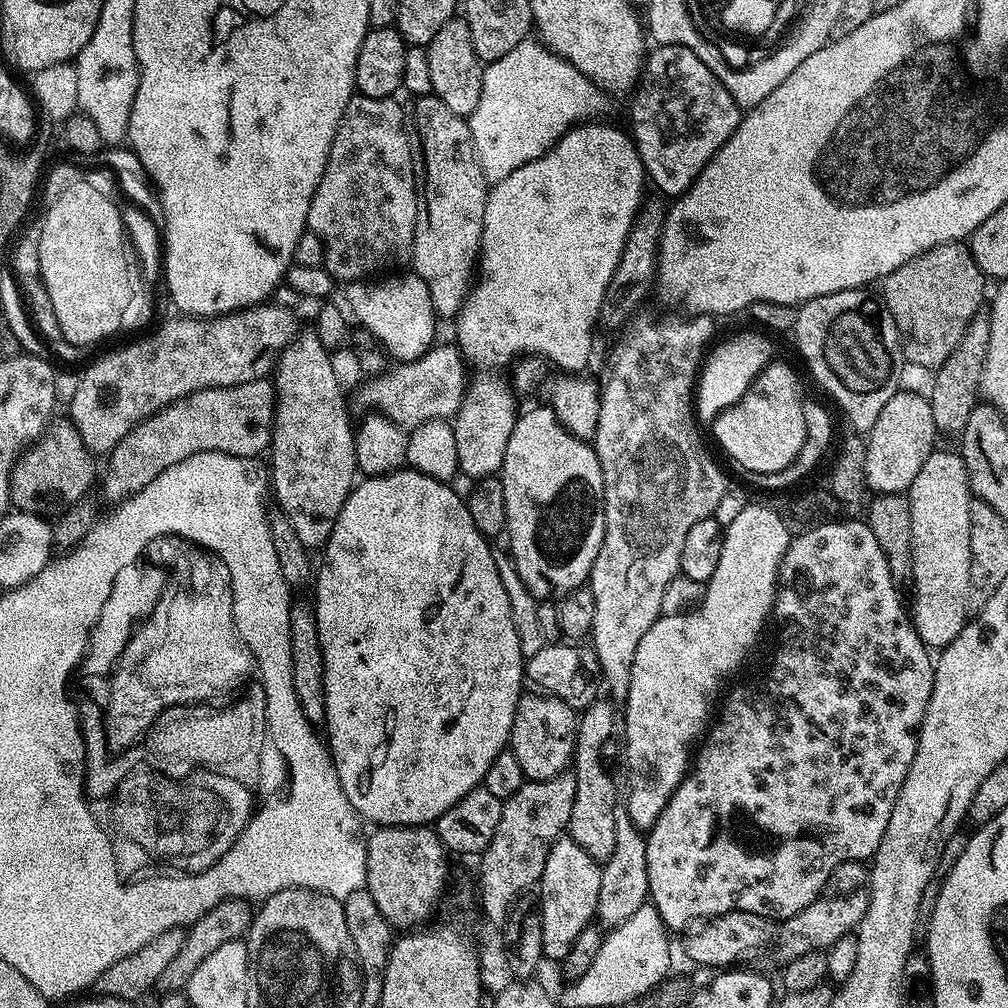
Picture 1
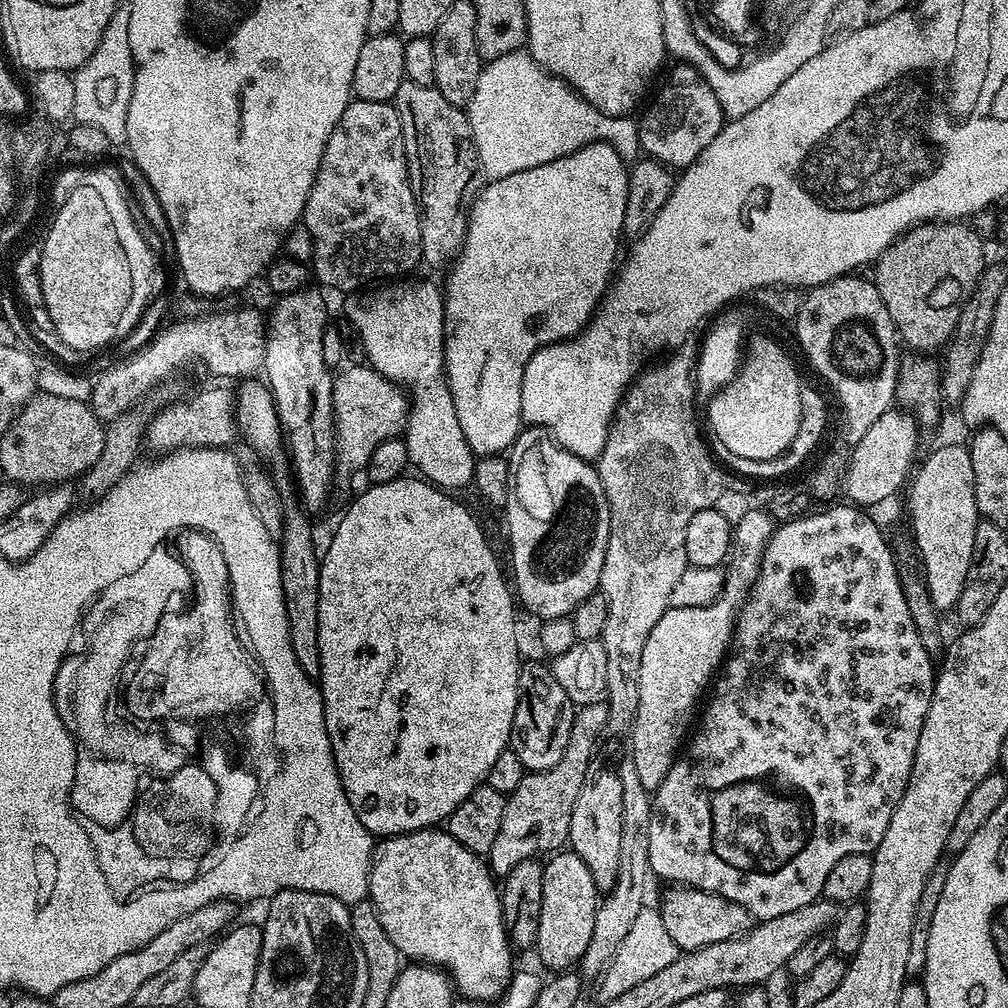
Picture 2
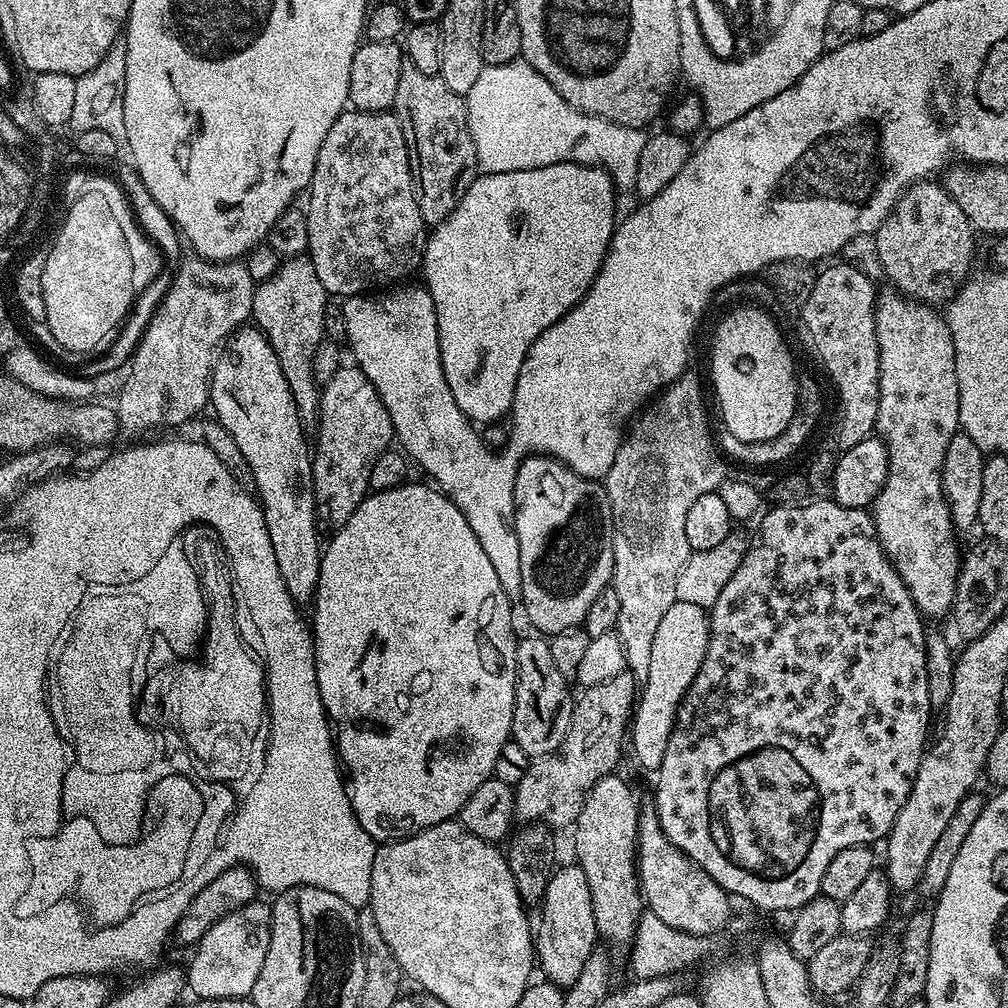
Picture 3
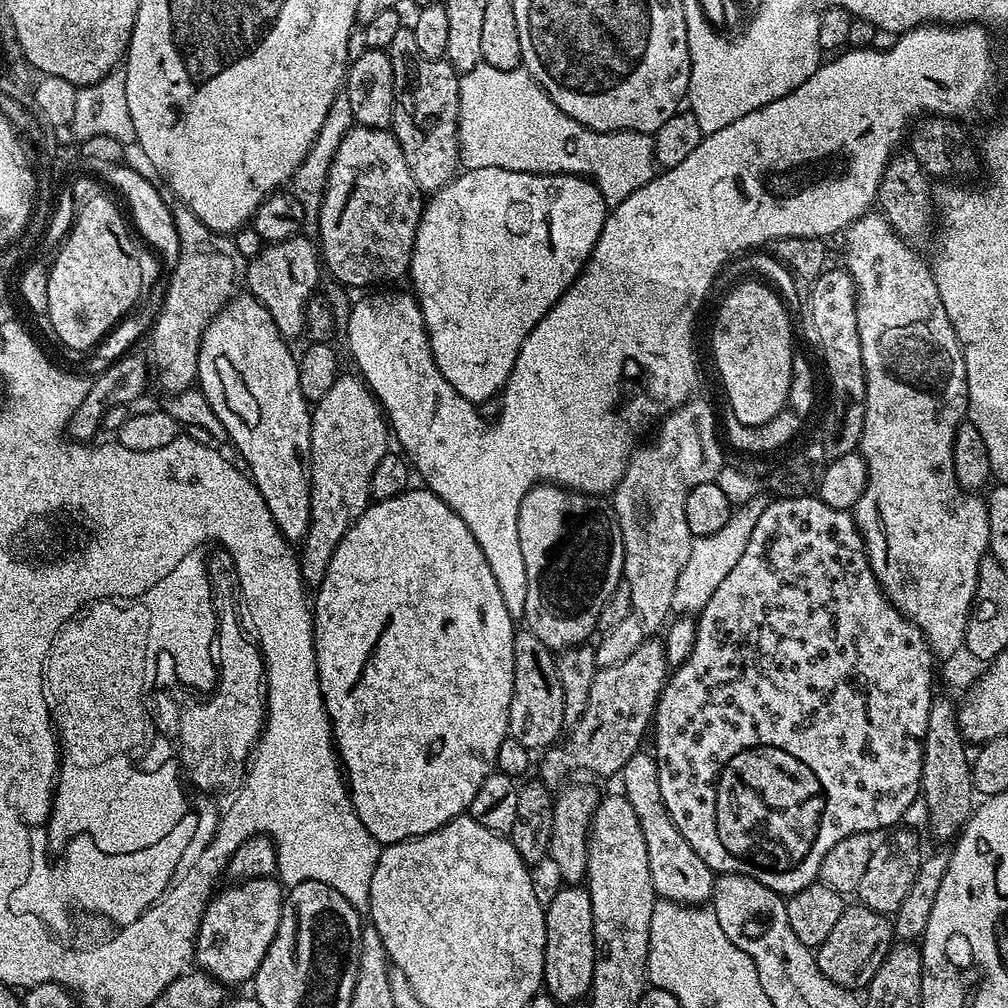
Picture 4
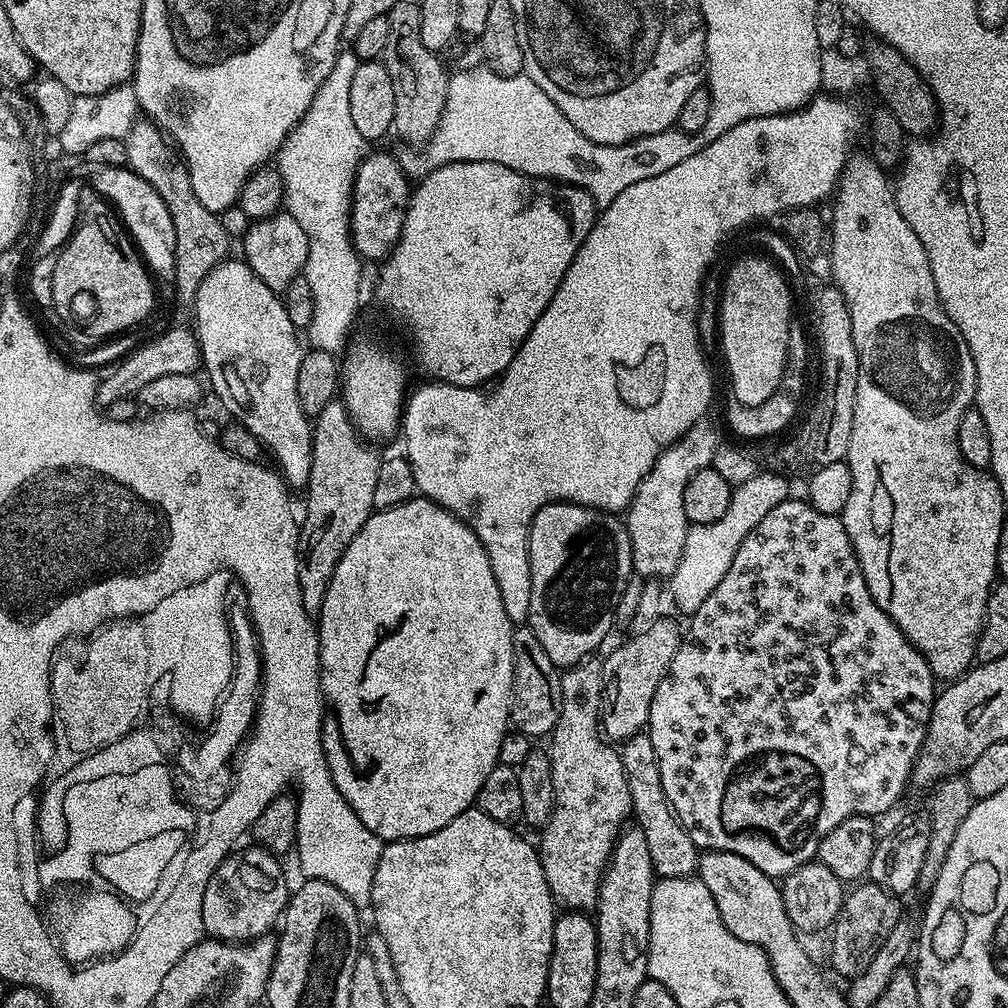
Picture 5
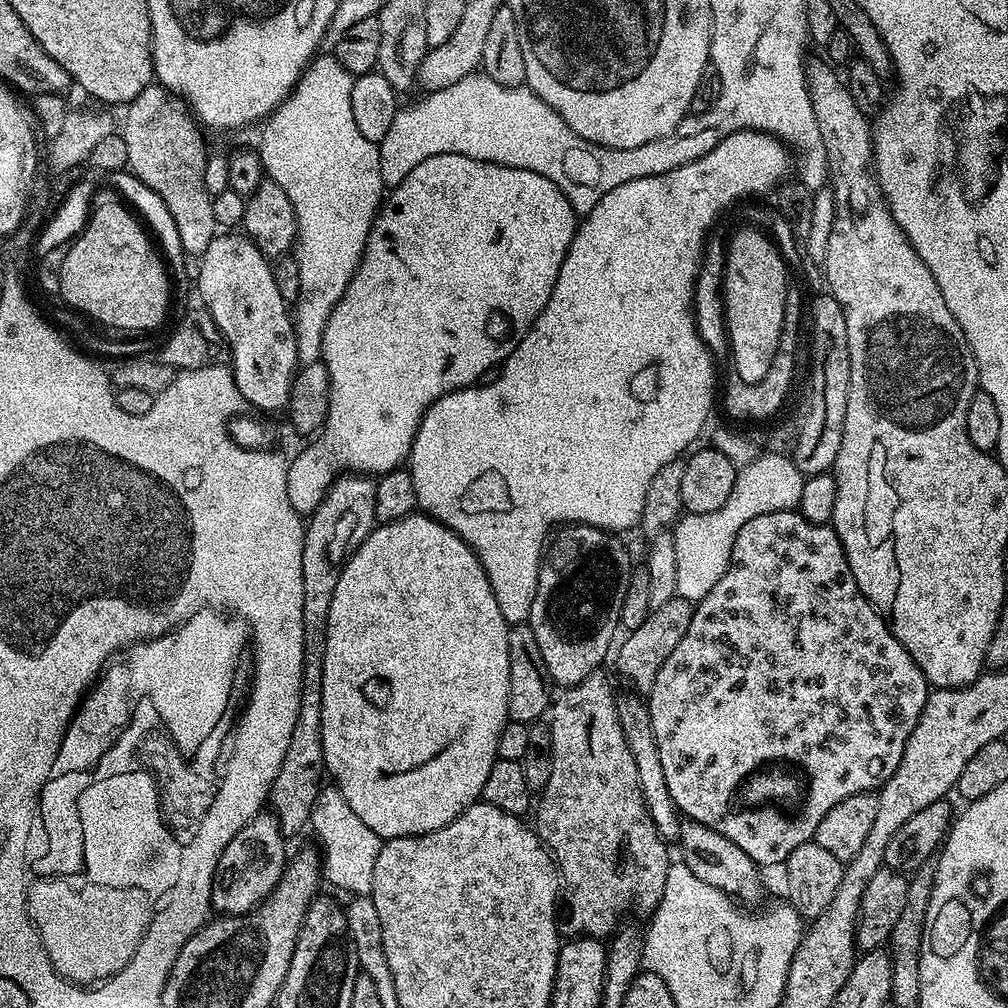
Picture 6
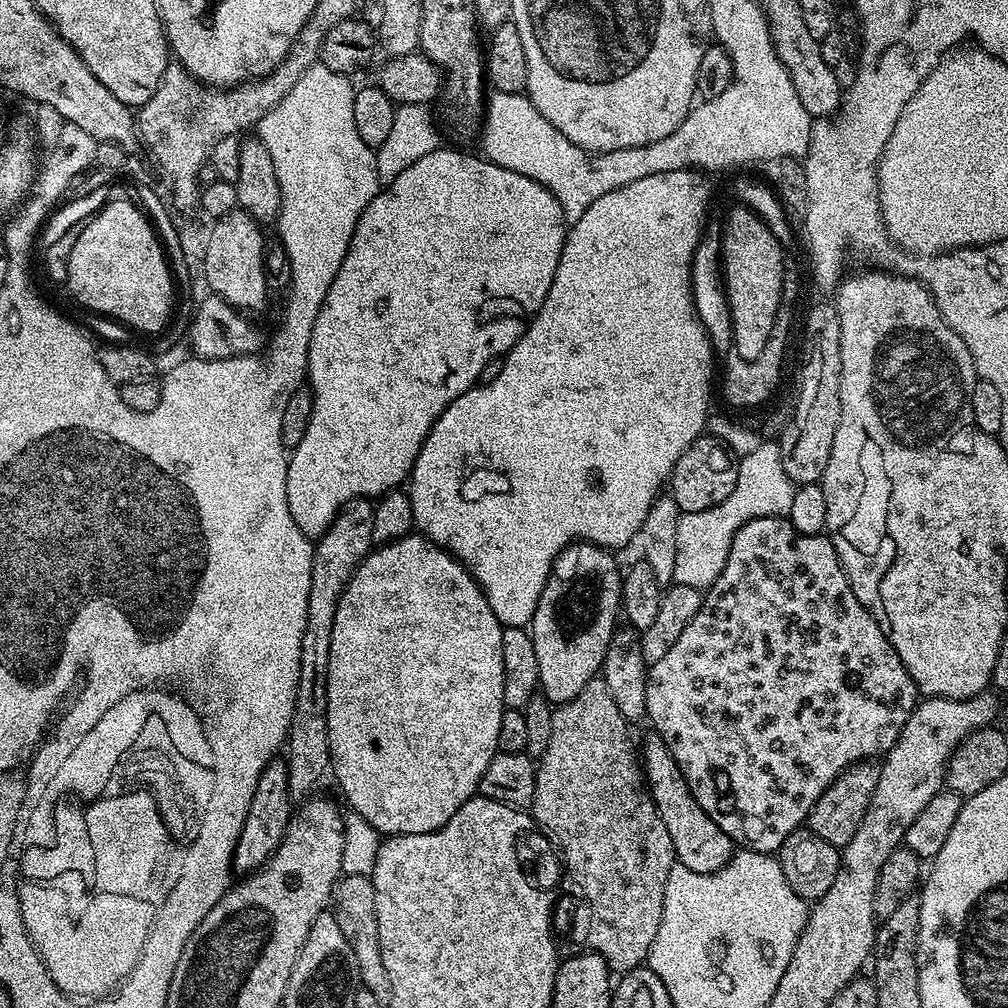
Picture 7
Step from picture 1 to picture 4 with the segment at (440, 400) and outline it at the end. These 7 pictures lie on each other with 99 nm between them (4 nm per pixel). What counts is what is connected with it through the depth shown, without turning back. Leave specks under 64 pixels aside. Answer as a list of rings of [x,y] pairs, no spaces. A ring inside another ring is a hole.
[[[351,375],[337,376],[334,386],[311,409],[310,522],[298,548],[298,559],[300,576],[312,590],[319,588],[322,578],[326,578],[326,566],[330,566],[330,558],[334,558],[334,550],[338,550],[338,542],[342,542],[346,530],[368,509],[374,466],[390,450],[390,425],[380,401],[359,375]]]

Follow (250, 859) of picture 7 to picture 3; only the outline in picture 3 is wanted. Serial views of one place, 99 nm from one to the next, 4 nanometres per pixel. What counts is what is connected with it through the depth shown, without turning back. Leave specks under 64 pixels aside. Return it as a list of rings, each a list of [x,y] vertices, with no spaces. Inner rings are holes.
[[[253,902],[226,914],[206,930],[206,934],[194,945],[196,952],[186,964],[186,984],[193,997],[202,1000],[239,1000],[251,997],[254,982],[266,962],[266,950],[270,946],[272,909],[267,903]]]

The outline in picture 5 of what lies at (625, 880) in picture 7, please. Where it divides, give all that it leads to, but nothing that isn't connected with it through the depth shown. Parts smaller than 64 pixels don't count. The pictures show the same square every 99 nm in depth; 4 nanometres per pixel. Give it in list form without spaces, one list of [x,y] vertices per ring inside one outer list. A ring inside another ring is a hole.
[[[589,658],[567,669],[560,677],[560,689],[560,717],[550,734],[553,810],[543,825],[540,844],[538,840],[540,867],[546,874],[552,898],[561,909],[588,912],[595,909],[600,880],[612,848],[632,816],[630,786],[626,786],[626,770],[622,770],[619,751],[601,732],[600,701],[604,698],[601,661]]]

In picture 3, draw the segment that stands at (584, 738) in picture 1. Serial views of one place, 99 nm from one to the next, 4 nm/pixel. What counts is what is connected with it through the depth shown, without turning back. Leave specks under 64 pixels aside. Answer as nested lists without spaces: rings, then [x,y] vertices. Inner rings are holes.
[[[620,774],[604,776],[589,790],[581,813],[578,814],[574,825],[576,831],[575,863],[580,865],[582,874],[586,874],[586,883],[590,885],[590,902],[594,906],[594,922],[596,934],[601,941],[609,944],[607,947],[631,949],[632,941],[636,938],[636,927],[646,911],[643,896],[640,894],[640,878],[637,863],[637,839],[639,820],[638,799],[632,793],[632,788],[620,777]]]

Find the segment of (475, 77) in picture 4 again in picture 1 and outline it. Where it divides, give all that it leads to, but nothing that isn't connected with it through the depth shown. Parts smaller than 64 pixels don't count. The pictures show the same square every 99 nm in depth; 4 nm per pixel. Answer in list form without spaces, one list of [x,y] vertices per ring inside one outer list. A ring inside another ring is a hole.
[[[529,38],[518,42],[518,46],[510,50],[510,54],[502,54],[502,58],[491,61],[485,67],[482,98],[478,98],[478,106],[468,120],[472,145],[476,147],[476,160],[484,179],[489,185],[496,184],[502,178],[514,174],[518,166],[526,166],[526,162],[542,158],[542,154],[550,151],[569,128],[599,117],[596,115],[603,110],[604,99],[605,93],[595,87],[592,80],[586,78],[586,74],[551,52],[539,39]]]

